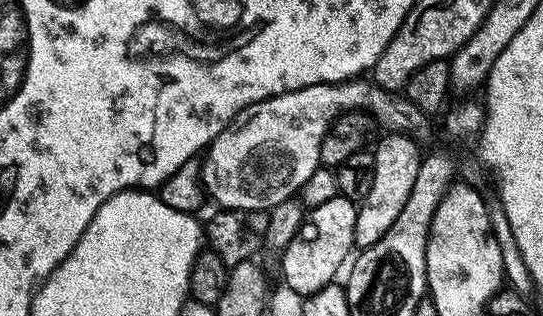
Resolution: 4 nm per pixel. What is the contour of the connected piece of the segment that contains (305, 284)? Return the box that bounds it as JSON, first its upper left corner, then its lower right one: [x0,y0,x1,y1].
[281,196,357,296]

